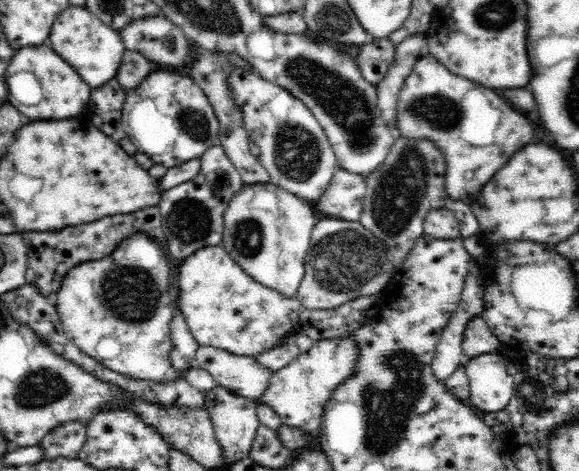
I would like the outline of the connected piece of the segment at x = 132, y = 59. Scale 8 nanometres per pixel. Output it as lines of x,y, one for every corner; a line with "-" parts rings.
126,49
114,78
128,92
135,89
154,70
153,62
147,60
143,54

